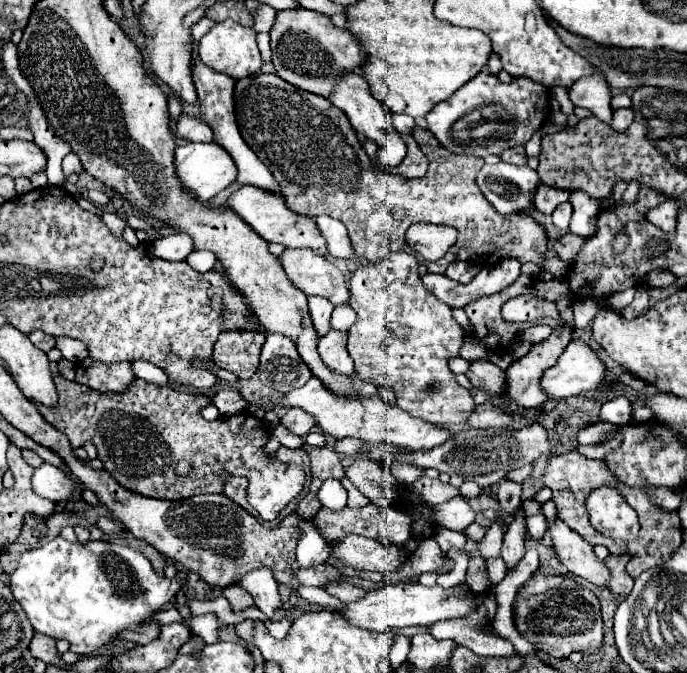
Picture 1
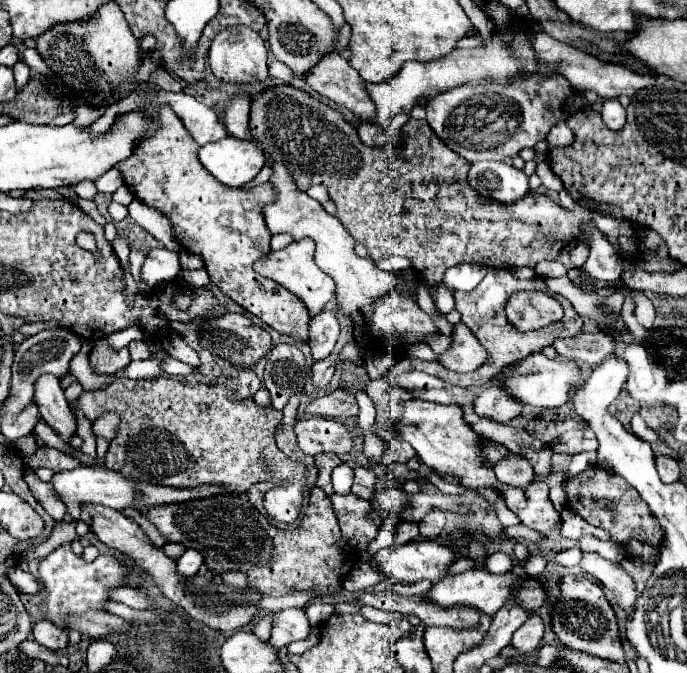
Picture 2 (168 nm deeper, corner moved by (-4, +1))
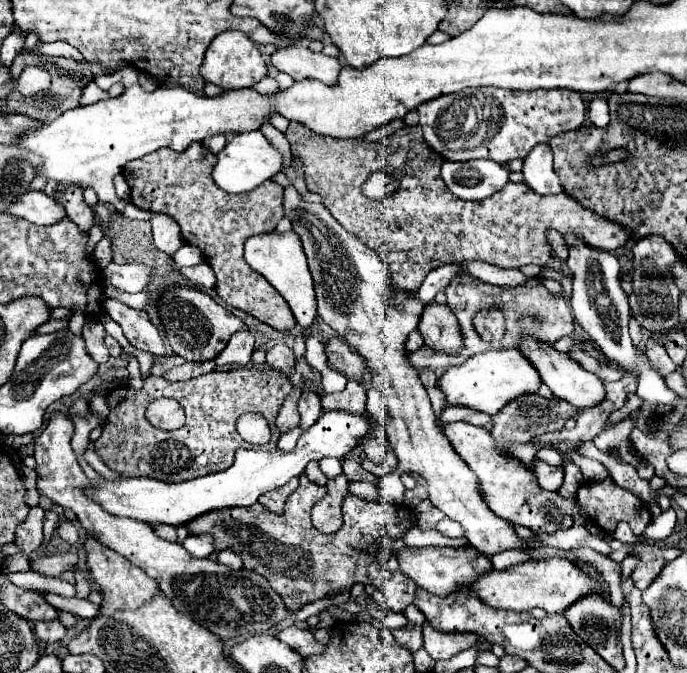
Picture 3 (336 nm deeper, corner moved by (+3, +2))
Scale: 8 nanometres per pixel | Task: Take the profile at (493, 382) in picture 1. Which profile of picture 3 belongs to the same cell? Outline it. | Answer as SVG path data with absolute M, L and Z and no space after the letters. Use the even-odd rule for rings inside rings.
M435 300L425 304L425 310L421 312L419 332L423 334L425 344L435 350L459 352L463 346L457 318L447 304L437 304Z

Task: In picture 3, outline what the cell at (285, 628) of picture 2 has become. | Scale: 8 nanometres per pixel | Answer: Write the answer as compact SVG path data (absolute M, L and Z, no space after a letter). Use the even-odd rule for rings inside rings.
M295 626L281 630L277 634L277 638L281 638L281 642L289 644L293 650L297 650L301 656L313 656L313 654L323 654L325 644L319 644L315 640L315 636L307 630L297 630Z

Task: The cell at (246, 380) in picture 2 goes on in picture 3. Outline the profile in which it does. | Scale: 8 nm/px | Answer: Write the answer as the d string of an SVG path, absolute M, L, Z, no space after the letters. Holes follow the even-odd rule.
M245 328L233 334L229 340L229 346L217 356L215 362L221 364L233 364L233 366L247 366L251 362L251 354L255 350L255 338L253 334Z

